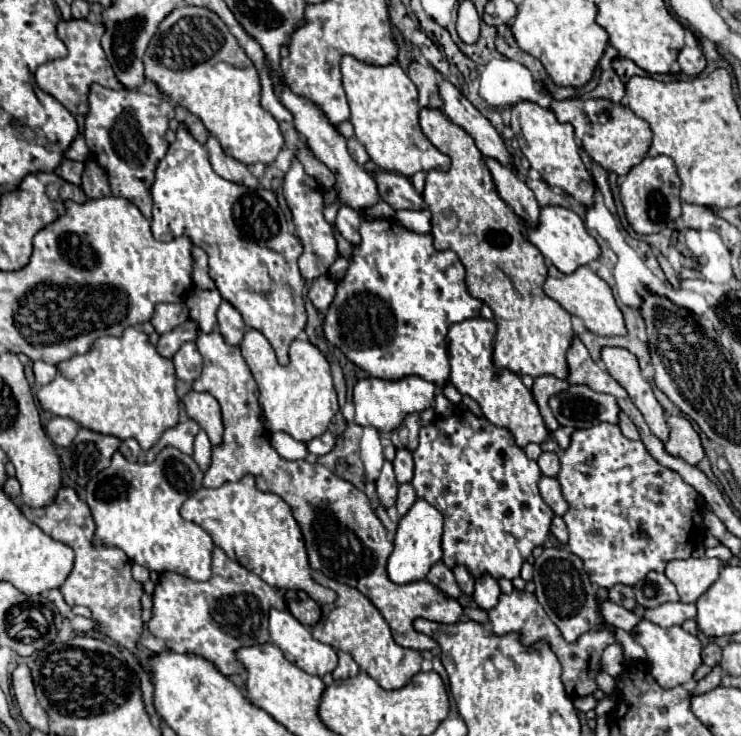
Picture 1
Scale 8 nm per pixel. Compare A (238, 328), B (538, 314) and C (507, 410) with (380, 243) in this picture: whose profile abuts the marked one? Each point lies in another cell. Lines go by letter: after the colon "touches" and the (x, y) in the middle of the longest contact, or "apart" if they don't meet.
A: apart
B: touches (462, 265)
C: touches (447, 343)

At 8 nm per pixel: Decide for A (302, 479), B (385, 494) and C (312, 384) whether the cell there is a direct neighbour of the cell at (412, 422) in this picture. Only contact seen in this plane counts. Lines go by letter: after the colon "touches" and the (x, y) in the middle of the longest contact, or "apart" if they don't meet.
A: apart
B: apart
C: apart

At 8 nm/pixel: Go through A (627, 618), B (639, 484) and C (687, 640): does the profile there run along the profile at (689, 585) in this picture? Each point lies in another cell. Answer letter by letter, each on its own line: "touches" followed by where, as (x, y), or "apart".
A: apart
B: touches (675, 559)
C: apart

